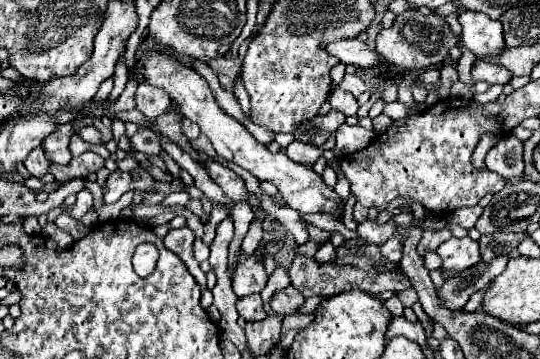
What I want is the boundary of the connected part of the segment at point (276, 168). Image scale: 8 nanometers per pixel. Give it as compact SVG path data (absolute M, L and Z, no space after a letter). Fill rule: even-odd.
M151 51L151 53L147 53L147 57L143 61L141 77L147 83L151 83L151 85L161 87L173 101L177 101L179 111L189 121L199 125L203 135L207 135L209 141L213 143L213 147L215 147L219 157L237 163L239 167L247 169L259 181L271 181L279 189L279 195L281 195L281 199L285 201L287 207L291 207L291 209L295 209L295 211L299 211L303 215L309 215L309 213L329 213L329 215L333 215L339 221L343 219L343 205L345 205L345 201L333 189L329 189L323 183L321 175L317 175L311 167L293 163L283 151L271 153L265 145L261 145L237 119L229 117L217 105L217 101L215 101L207 81L199 73L195 73L189 65L177 61L175 57L167 55L167 53Z

